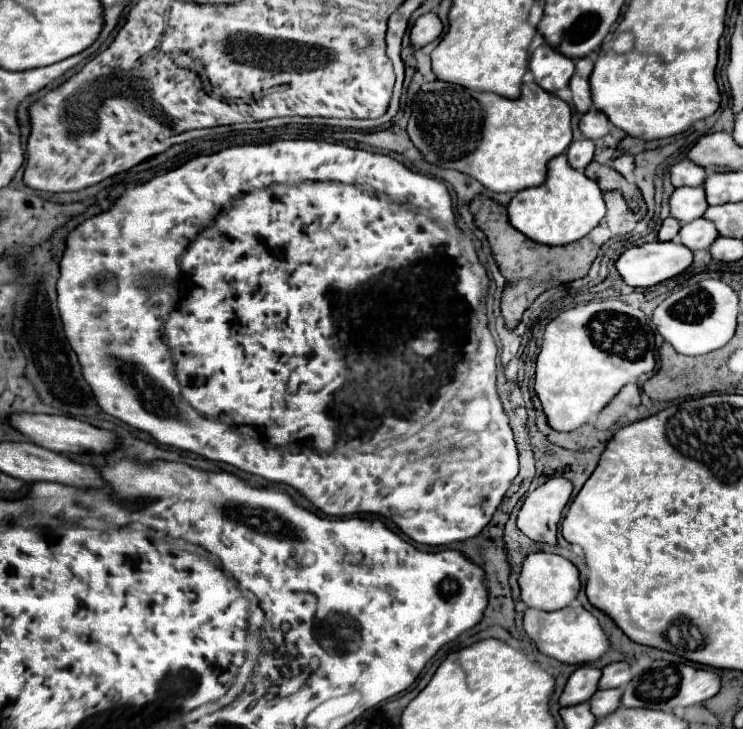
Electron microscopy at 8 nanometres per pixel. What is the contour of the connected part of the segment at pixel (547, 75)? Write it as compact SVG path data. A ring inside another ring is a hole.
M541 46L533 52L531 62L529 62L529 70L535 76L535 82L545 92L553 94L561 88L567 88L573 72L575 72L575 64L571 58L561 56L551 46Z

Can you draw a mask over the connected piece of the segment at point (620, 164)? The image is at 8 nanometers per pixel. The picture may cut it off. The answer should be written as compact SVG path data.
M619 156L617 160L613 160L613 168L623 174L629 182L635 182L635 160L633 156Z

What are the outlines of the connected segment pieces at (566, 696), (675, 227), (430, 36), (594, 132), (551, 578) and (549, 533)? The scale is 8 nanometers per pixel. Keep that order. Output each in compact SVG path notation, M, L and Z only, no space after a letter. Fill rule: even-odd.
M591 666L577 668L567 680L567 686L559 698L559 704L565 708L565 706L589 702L591 696L599 690L599 678L601 678L601 670L597 668L591 668Z
M669 216L669 218L663 220L663 226L661 226L661 230L659 230L659 240L661 240L661 242L673 240L673 238L679 234L679 230L681 230L681 222L679 222L677 218Z
M435 12L423 14L415 20L413 28L411 28L411 44L415 48L427 46L429 42L433 42L435 38L439 38L443 32L443 24L439 20L439 16Z
M589 108L589 112L585 112L579 118L579 130L583 132L583 136L587 140L599 140L601 136L605 136L609 132L609 120L605 114L601 114L595 108Z
M535 552L535 554L529 554L523 562L519 586L521 586L521 598L529 608L553 612L569 606L577 598L581 582L579 582L579 570L567 558L559 554Z
M549 478L525 498L517 516L517 528L535 542L557 544L557 524L571 490L573 486L567 478Z

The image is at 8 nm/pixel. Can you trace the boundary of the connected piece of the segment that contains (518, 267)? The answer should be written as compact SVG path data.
M607 192L605 204L607 204L605 218L601 220L601 224L597 228L593 228L593 232L589 232L589 236L585 240L577 240L567 246L541 246L541 244L525 238L521 232L517 232L509 224L507 208L501 206L499 202L485 198L485 196L477 196L471 200L469 210L475 218L475 226L485 232L487 242L491 246L491 254L499 266L499 272L507 280L503 296L501 296L501 314L503 314L507 330L513 330L519 324L523 312L531 306L531 302L539 294L543 294L545 290L555 288L559 284L583 278L589 272L593 260L597 258L601 244L605 244L613 236L623 236L623 234L635 230L637 216L629 210L629 206L625 204L625 200L619 192Z

